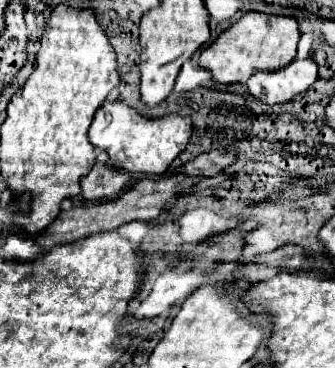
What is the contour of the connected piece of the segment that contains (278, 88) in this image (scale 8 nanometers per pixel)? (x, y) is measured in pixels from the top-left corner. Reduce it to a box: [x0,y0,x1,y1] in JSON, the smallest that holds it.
[247,57,317,105]

